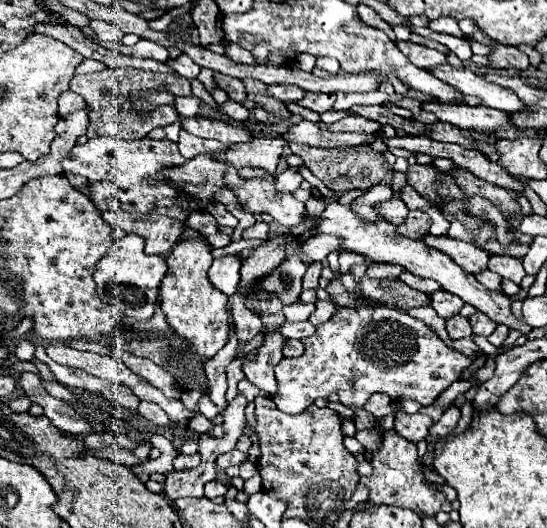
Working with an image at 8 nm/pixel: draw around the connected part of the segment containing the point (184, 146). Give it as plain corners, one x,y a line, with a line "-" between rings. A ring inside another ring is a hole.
184,129
180,131
180,141
178,141
178,149
180,155
186,159
192,159
200,153
220,153
220,149
226,149
226,145
220,145
218,141
208,141
208,139
200,139
196,135
186,133

